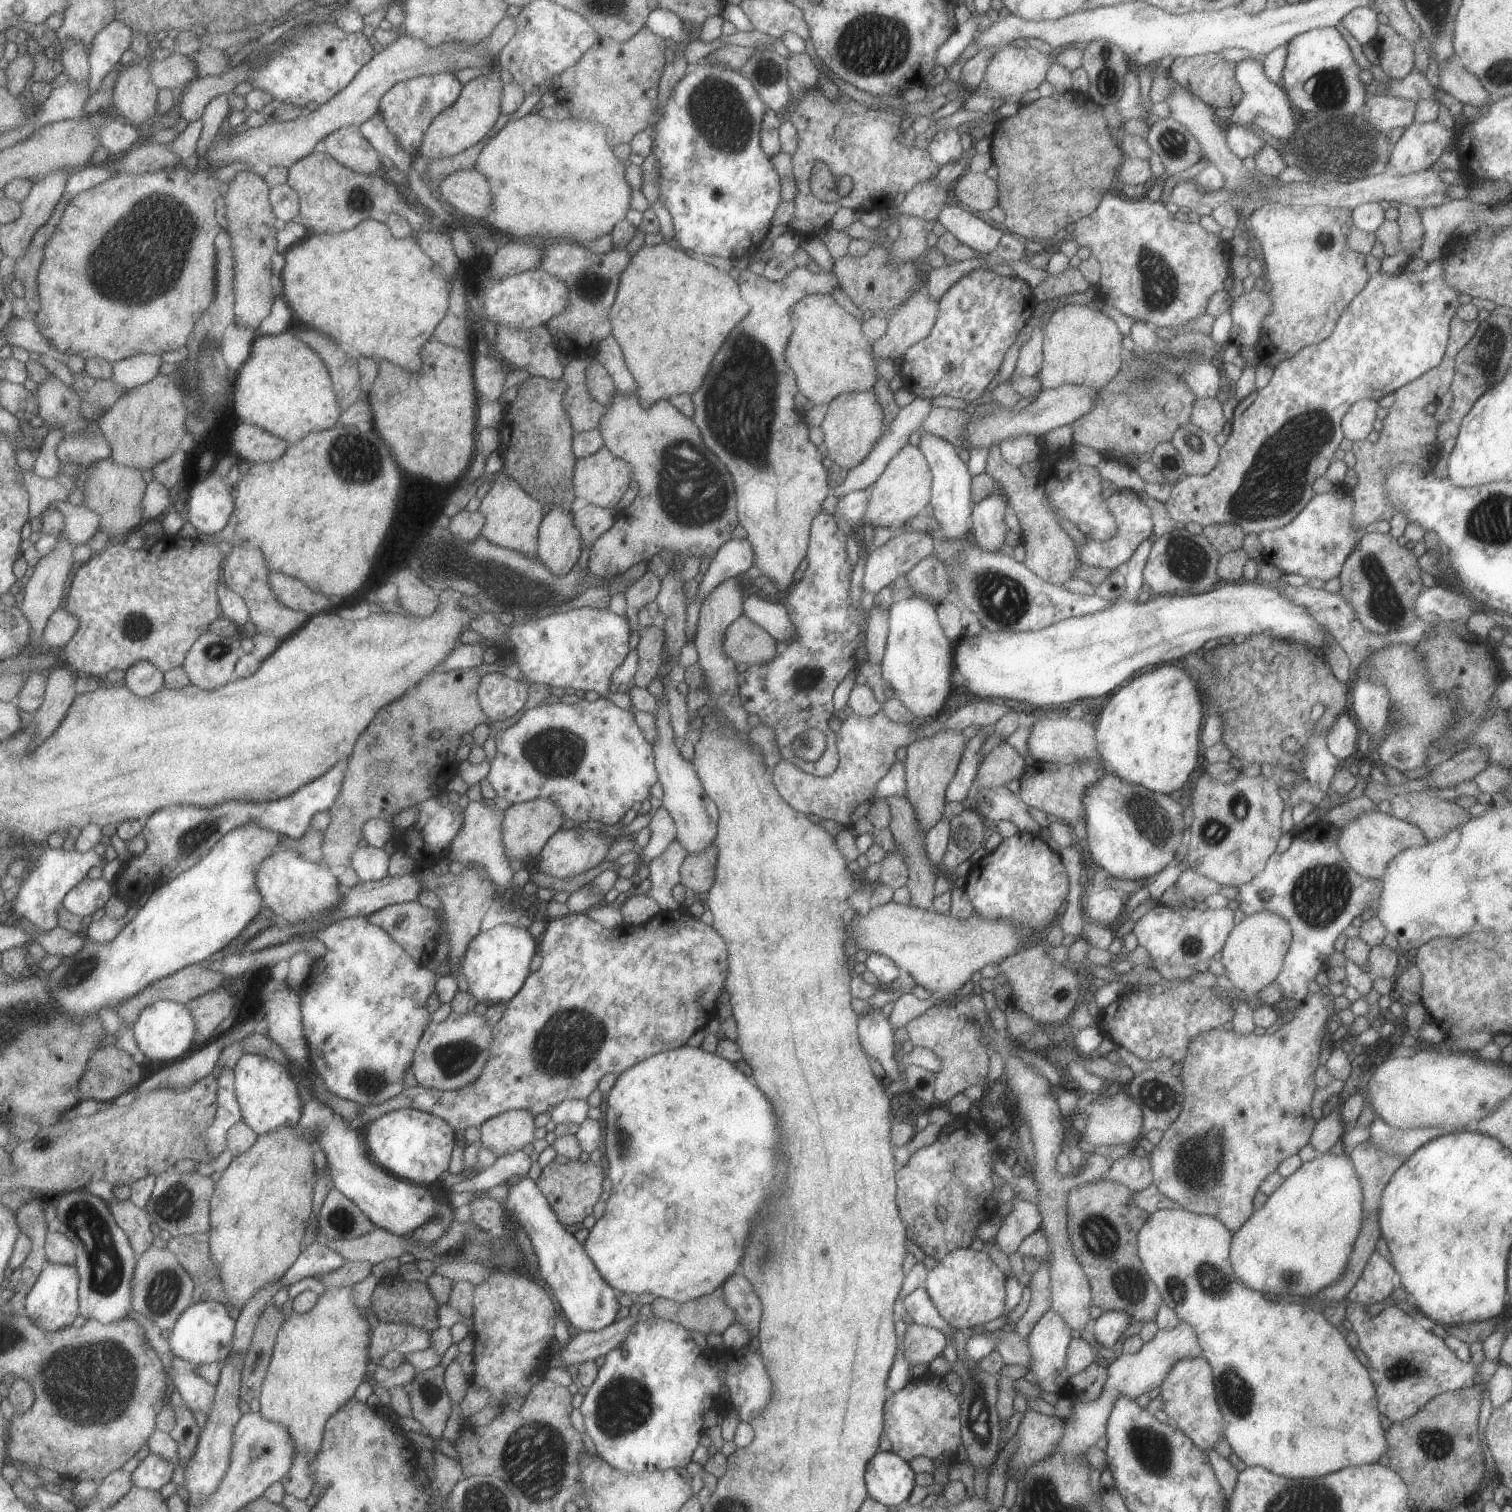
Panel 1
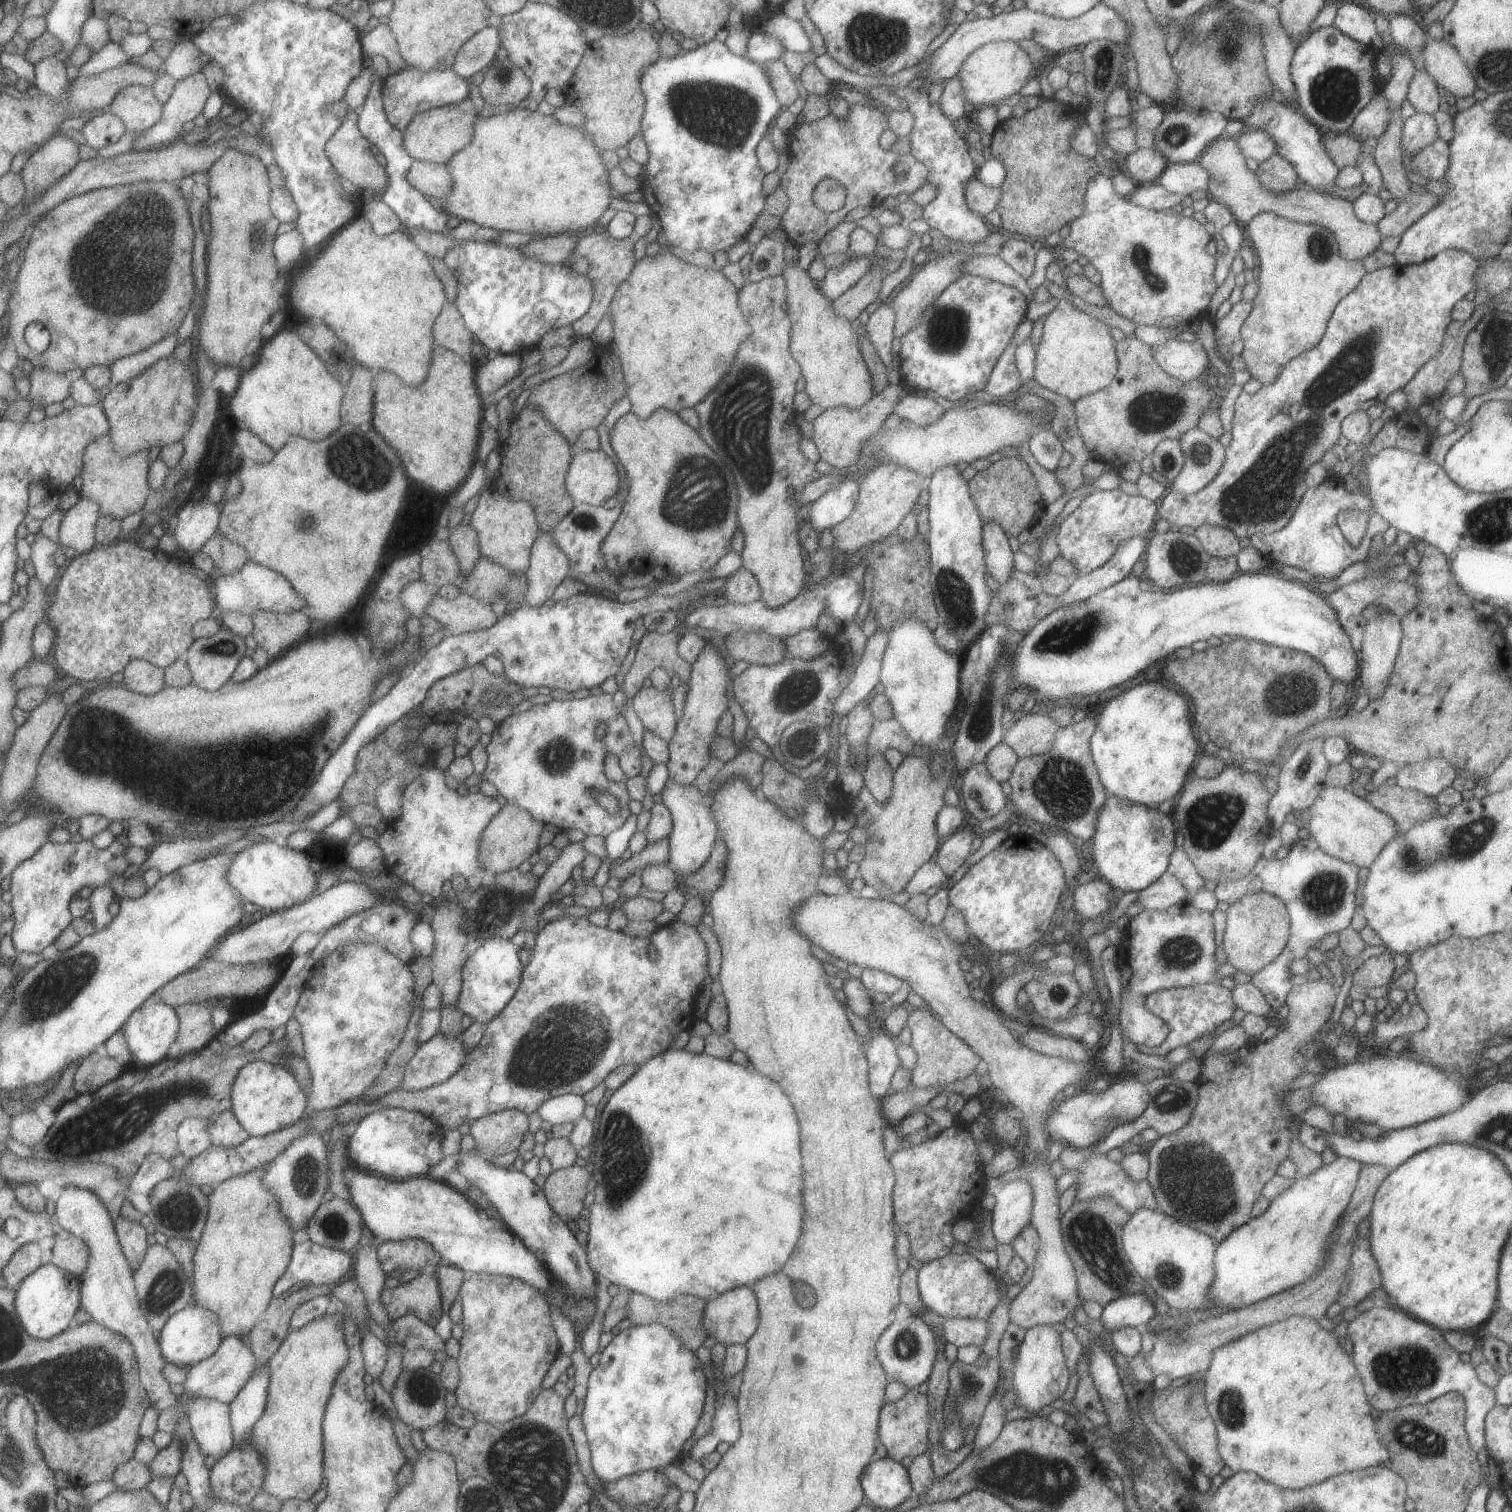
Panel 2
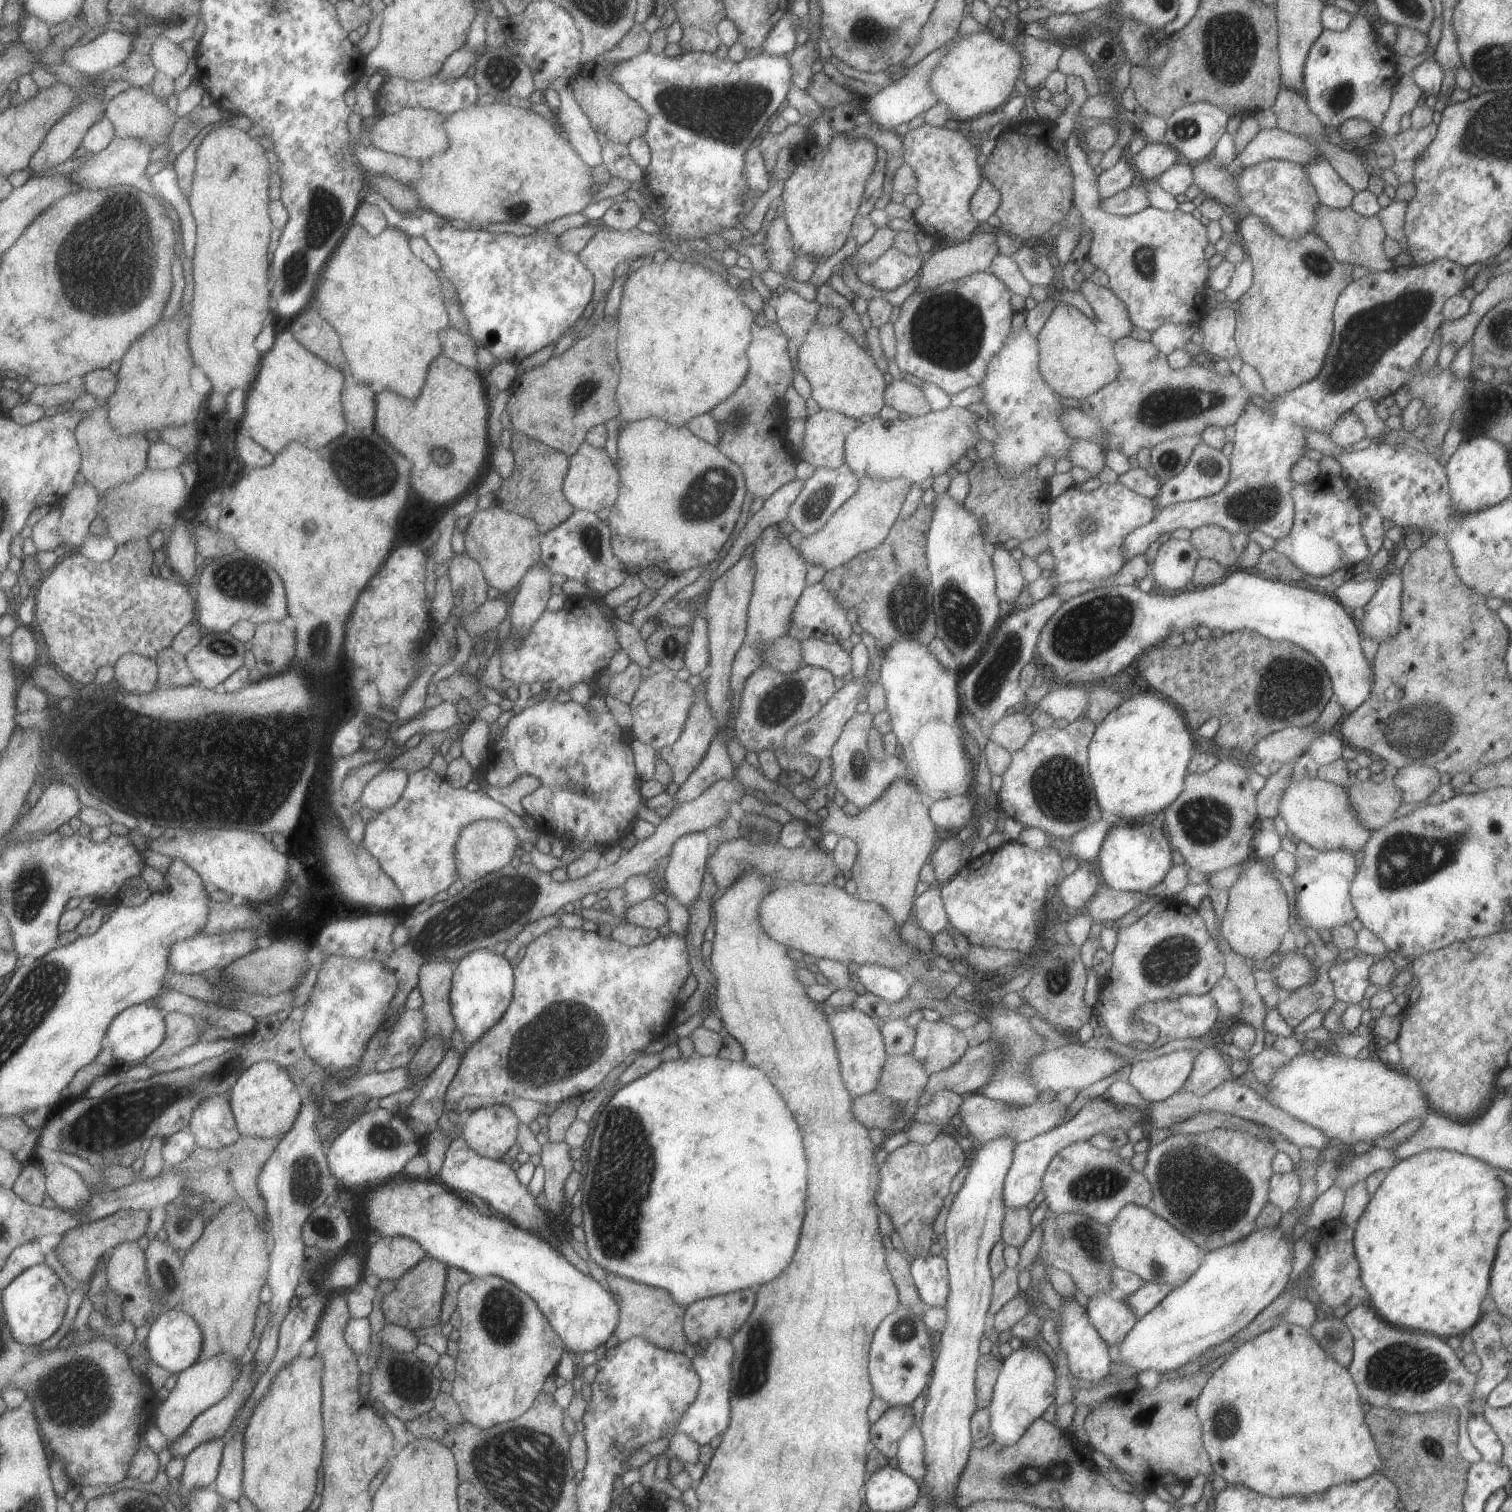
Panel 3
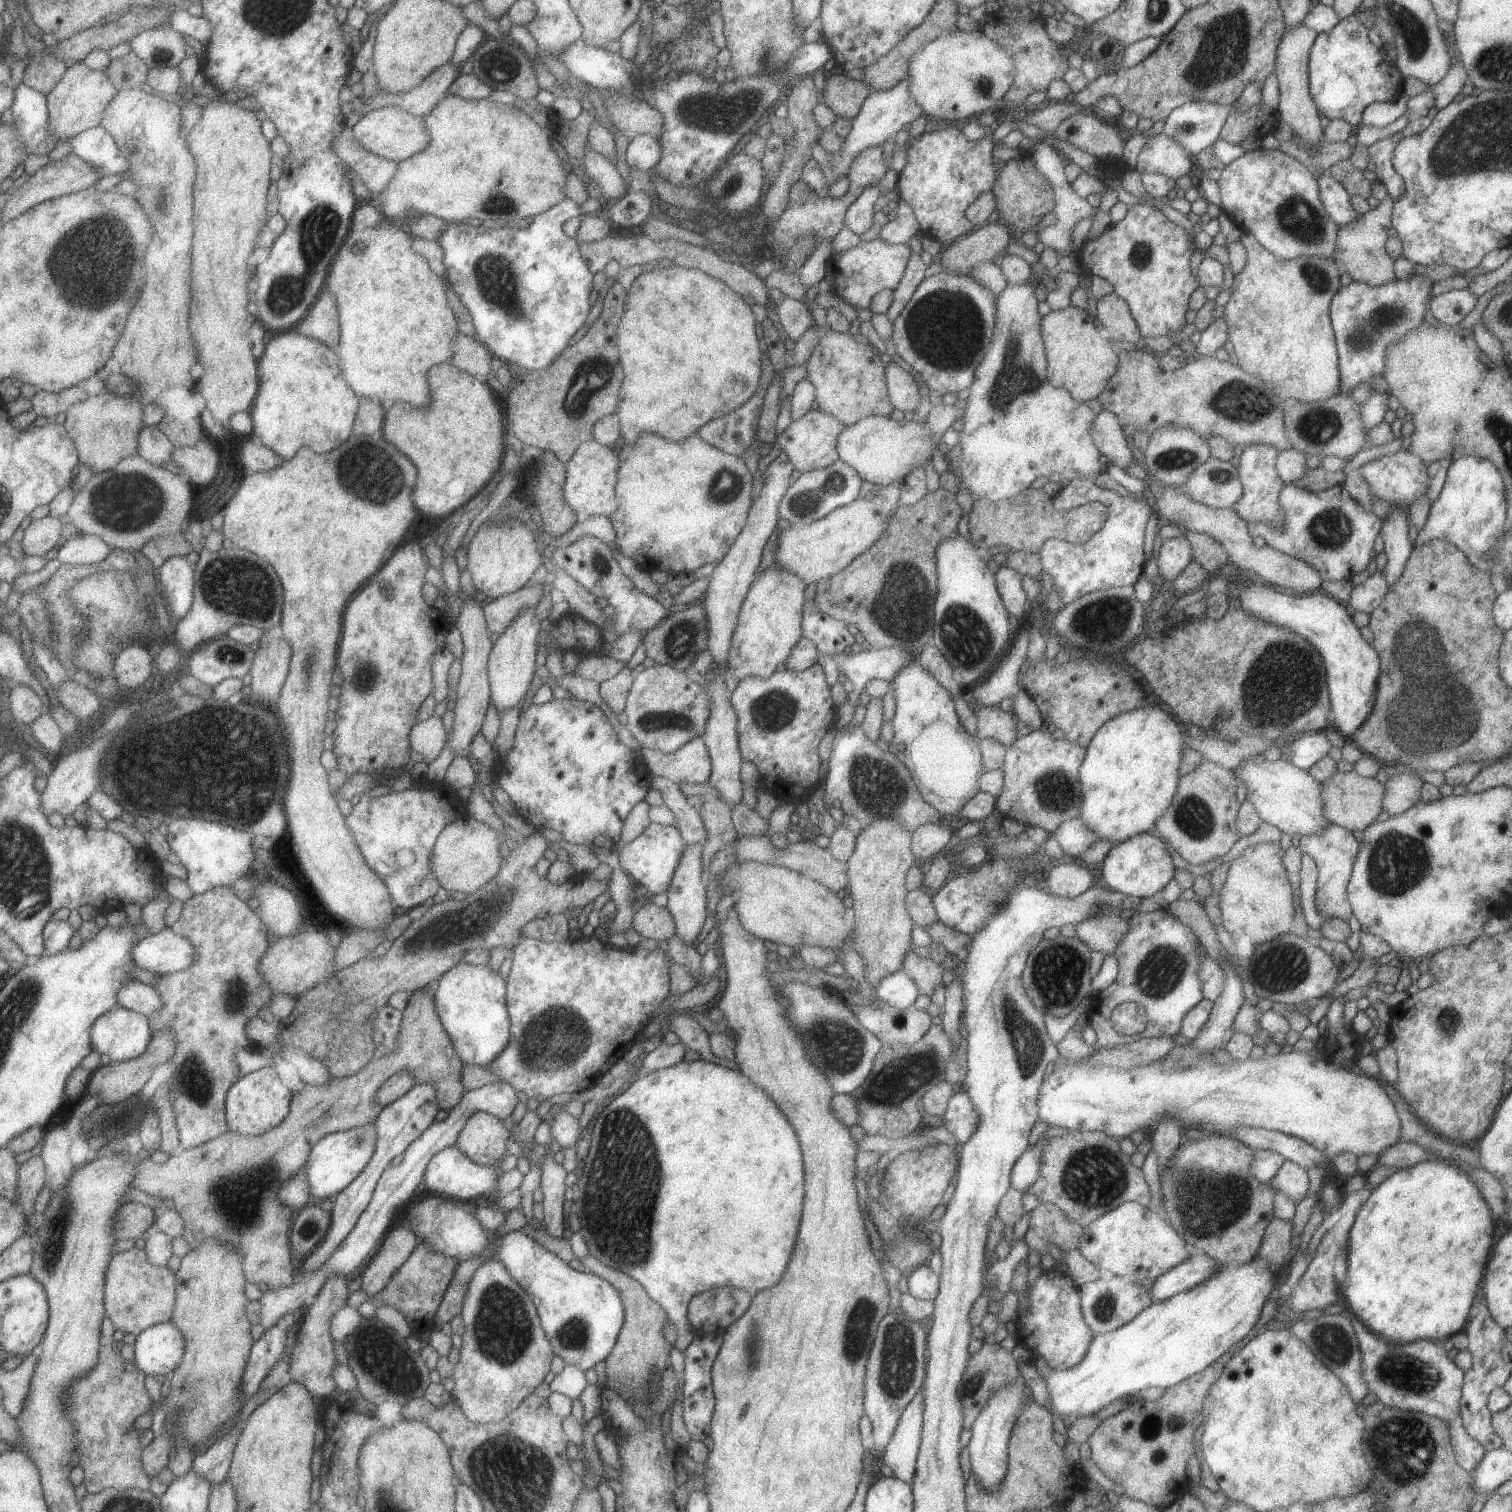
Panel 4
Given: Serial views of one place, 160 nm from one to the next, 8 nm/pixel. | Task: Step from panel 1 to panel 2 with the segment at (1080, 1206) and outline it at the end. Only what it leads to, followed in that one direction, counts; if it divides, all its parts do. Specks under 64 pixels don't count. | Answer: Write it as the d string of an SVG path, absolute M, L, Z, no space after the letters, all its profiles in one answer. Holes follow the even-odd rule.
M1107 1196L1074 1202L1060 1216L1061 1240L1073 1264L1079 1300L1093 1301L1103 1307L1124 1295L1140 1294L1143 1290L1144 1282L1136 1276L1121 1248L1121 1226L1129 1220L1129 1216L1113 1198Z

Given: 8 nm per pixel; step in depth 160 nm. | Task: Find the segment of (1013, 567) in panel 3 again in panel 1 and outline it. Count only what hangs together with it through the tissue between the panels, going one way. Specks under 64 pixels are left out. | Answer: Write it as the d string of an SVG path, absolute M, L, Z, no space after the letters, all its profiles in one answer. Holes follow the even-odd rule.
M989 494L973 505L971 510L971 531L975 543L981 550L997 552L1004 544L1007 526L1004 522L1008 511L1008 499L1003 494Z

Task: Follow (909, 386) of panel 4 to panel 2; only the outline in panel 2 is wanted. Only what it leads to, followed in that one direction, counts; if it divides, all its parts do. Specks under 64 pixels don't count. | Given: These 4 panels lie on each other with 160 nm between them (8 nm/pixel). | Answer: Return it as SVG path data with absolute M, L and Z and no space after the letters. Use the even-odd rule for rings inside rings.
M907 391L903 394L903 398L899 398L899 402L893 406L891 412L901 419L909 420L909 423L916 426L927 426L935 422L944 410L933 399L923 398L923 396L917 396L913 391Z

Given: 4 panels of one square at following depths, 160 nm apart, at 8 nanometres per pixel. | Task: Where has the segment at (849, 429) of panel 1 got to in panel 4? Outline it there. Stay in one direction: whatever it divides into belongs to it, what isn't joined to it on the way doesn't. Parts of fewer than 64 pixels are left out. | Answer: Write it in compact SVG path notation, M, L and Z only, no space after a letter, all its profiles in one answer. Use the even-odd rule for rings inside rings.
M809 409L805 416L795 422L791 421L785 430L776 436L777 446L789 457L793 468L800 473L822 469L838 459L836 440L844 428L844 424L830 414L819 409Z

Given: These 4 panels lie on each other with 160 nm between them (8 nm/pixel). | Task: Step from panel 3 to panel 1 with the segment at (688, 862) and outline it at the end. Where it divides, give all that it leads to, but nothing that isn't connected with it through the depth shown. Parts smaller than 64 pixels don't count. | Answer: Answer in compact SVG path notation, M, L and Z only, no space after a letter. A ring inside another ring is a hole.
M662 697L659 699L656 721L657 738L652 744L654 768L657 774L658 784L663 790L661 796L662 807L665 808L667 816L673 820L676 828L677 842L685 848L687 854L699 854L707 850L716 836L718 810L717 806L707 797L703 791L701 782L695 774L691 762L683 760L679 750L677 750L677 739L669 724L669 712L667 704Z

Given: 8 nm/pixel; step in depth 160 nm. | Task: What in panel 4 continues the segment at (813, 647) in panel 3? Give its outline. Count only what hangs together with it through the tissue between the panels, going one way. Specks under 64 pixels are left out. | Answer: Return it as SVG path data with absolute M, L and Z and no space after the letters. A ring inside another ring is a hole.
M891 647L880 649L854 649L849 654L844 654L843 651L837 654L830 655L827 653L817 652L816 663L823 669L826 681L829 686L832 686L839 674L844 674L846 680L849 680L853 686L852 691L847 694L851 705L856 707L858 702L858 694L863 690L864 684L870 679L881 679L887 682L895 676L896 670L899 670L902 666L905 666L909 661L912 661L912 654L907 651Z

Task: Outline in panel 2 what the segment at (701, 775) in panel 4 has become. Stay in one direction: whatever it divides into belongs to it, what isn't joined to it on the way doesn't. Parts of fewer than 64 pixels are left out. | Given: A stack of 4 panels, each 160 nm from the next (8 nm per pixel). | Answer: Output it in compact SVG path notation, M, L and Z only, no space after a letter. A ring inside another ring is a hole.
M709 642L703 646L703 652L693 664L690 665L689 690L683 705L683 712L676 730L668 746L668 760L666 763L667 780L689 786L697 778L697 774L706 768L710 760L710 744L715 737L715 730L721 714L728 709L725 692L732 687L730 671L727 664L711 646Z

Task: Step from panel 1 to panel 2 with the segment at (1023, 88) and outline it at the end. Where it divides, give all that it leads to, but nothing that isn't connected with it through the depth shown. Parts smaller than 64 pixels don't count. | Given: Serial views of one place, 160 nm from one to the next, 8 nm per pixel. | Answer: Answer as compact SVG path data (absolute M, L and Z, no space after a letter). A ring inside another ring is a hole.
M1015 41L987 42L973 50L965 62L957 70L957 78L961 82L963 98L969 112L979 110L983 106L993 106L1002 103L1008 97L1019 92L1034 73L1027 54Z

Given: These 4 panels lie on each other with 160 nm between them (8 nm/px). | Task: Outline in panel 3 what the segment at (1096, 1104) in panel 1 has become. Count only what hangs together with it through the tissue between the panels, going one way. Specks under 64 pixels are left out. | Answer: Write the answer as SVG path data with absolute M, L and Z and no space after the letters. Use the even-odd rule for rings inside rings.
M1177 1050L1152 1060L1134 1062L1126 1083L1149 1103L1166 1100L1182 1089L1195 1056L1197 1052L1194 1050ZM971 1093L963 1096L959 1104L959 1115L961 1125L965 1125L968 1131L968 1138L974 1144L985 1144L989 1140L1009 1136L1016 1144L1026 1142L1039 1134L1048 1132L1055 1126L1060 1126L1065 1122L1065 1110L1063 1104L1059 1102L1039 1102L1035 1101L1029 1106L1013 1106L1013 1104L1003 1104L1003 1102L993 1102L978 1093Z

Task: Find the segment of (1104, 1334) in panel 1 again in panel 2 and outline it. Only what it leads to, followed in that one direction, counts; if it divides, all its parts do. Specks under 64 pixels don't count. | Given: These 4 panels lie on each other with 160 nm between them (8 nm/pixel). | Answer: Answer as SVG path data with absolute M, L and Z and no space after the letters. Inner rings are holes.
M1143 1293L1127 1294L1103 1306L1098 1321L1107 1333L1125 1326L1141 1330L1155 1316L1154 1306Z

